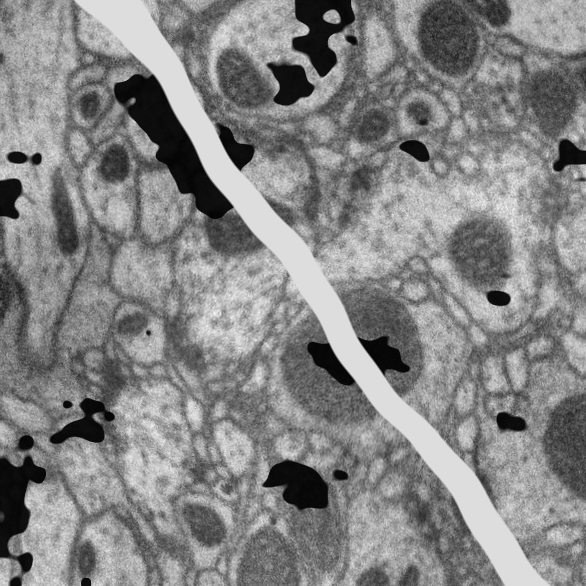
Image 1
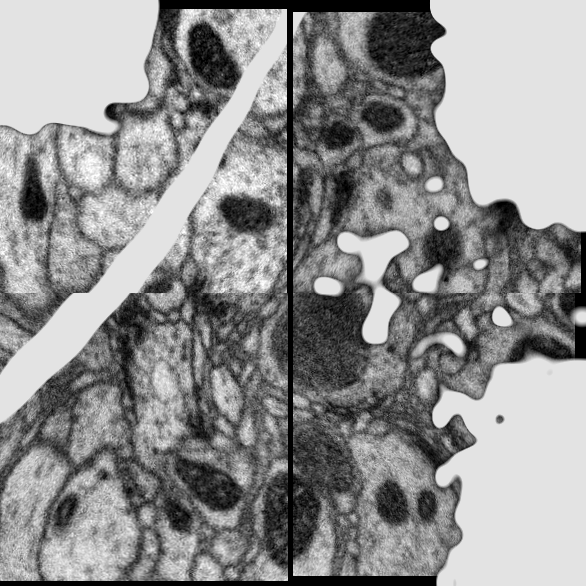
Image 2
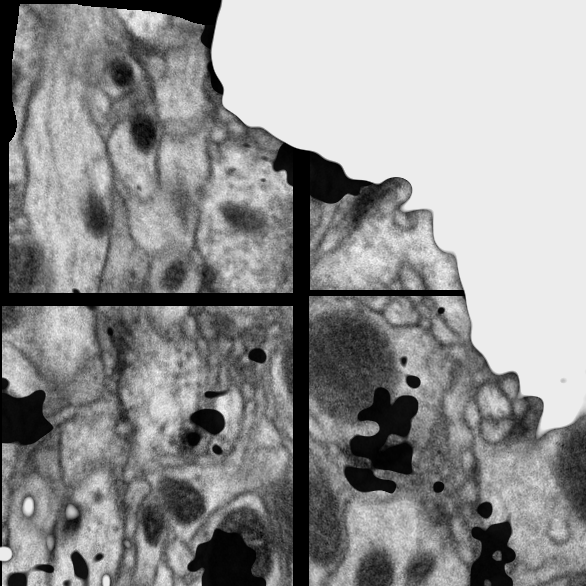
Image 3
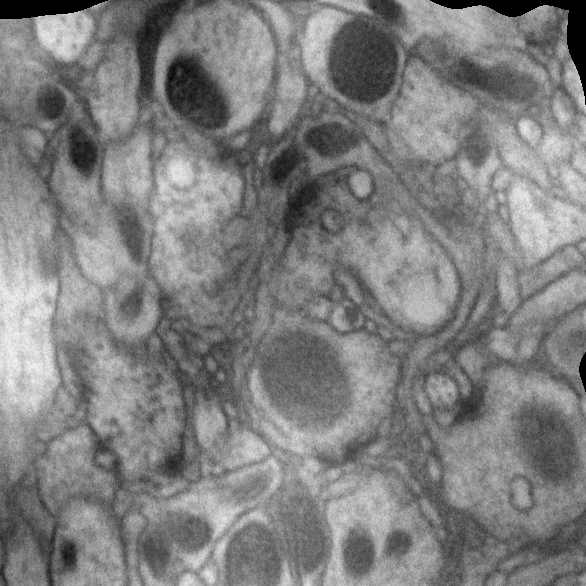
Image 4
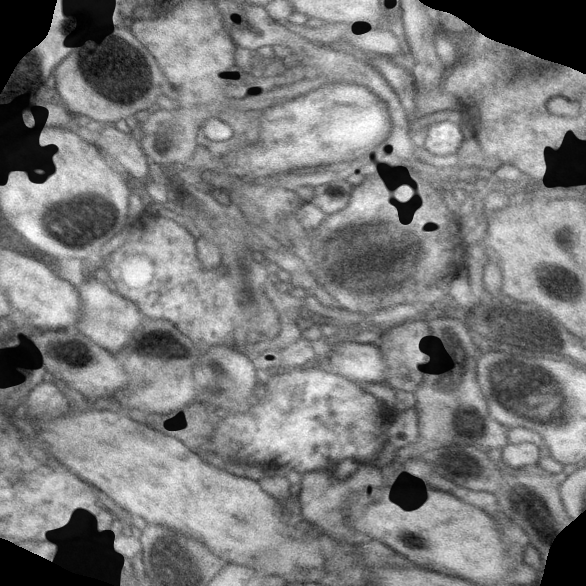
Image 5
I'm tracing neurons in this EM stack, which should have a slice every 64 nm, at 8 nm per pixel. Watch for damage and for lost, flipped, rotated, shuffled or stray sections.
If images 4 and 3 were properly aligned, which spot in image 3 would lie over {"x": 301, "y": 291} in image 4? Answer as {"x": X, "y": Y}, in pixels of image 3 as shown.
{"x": 358, "y": 276}

